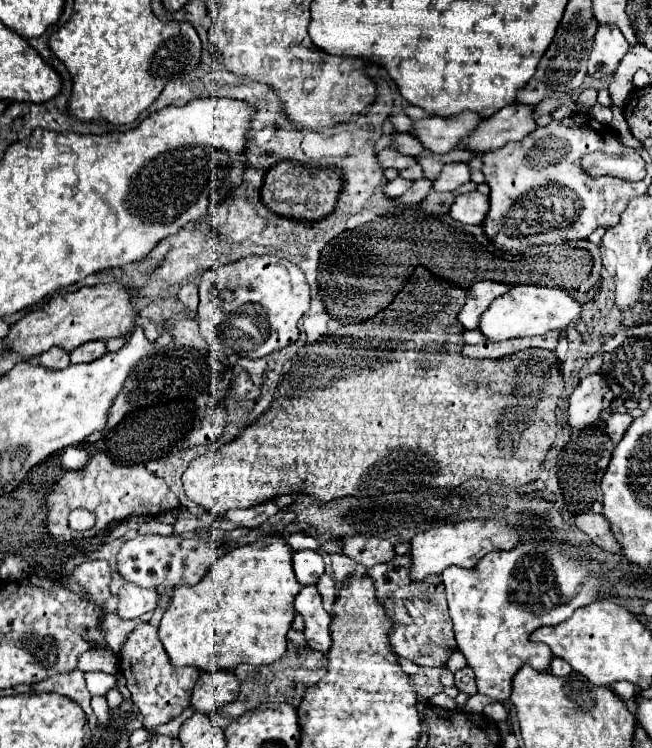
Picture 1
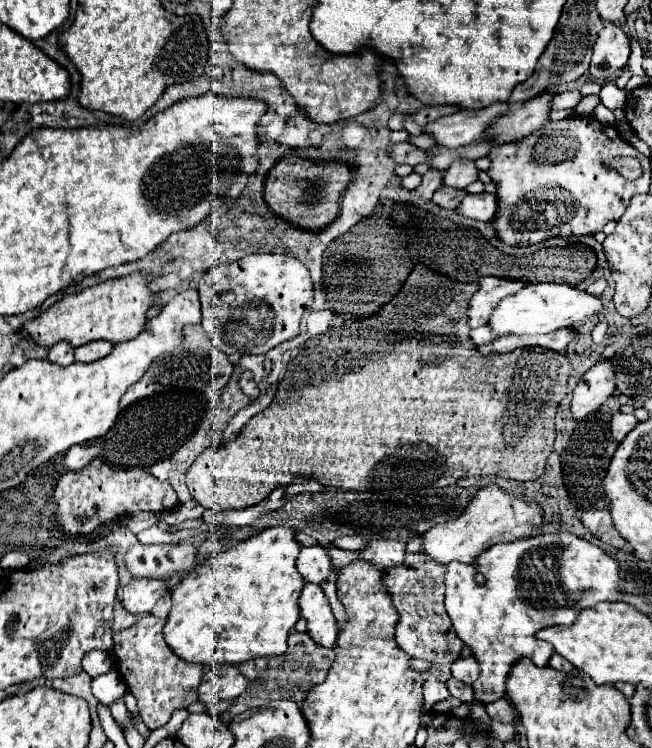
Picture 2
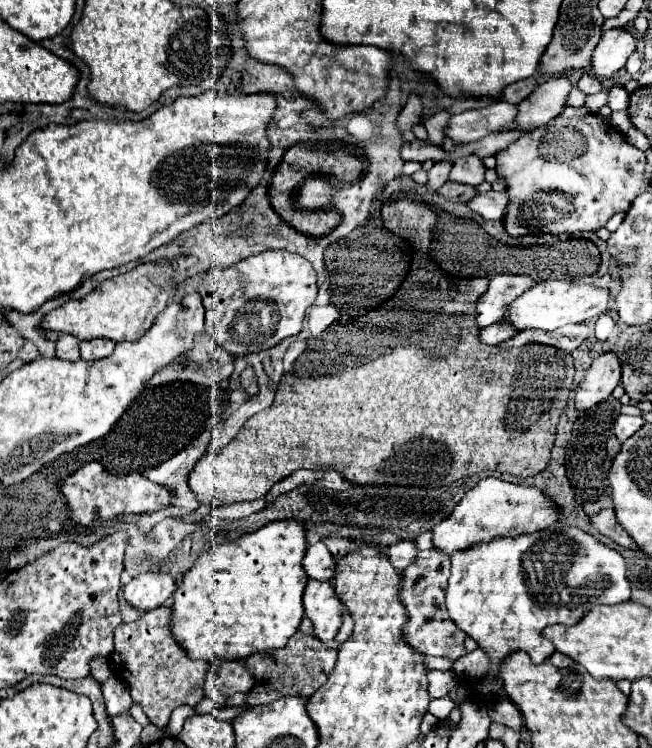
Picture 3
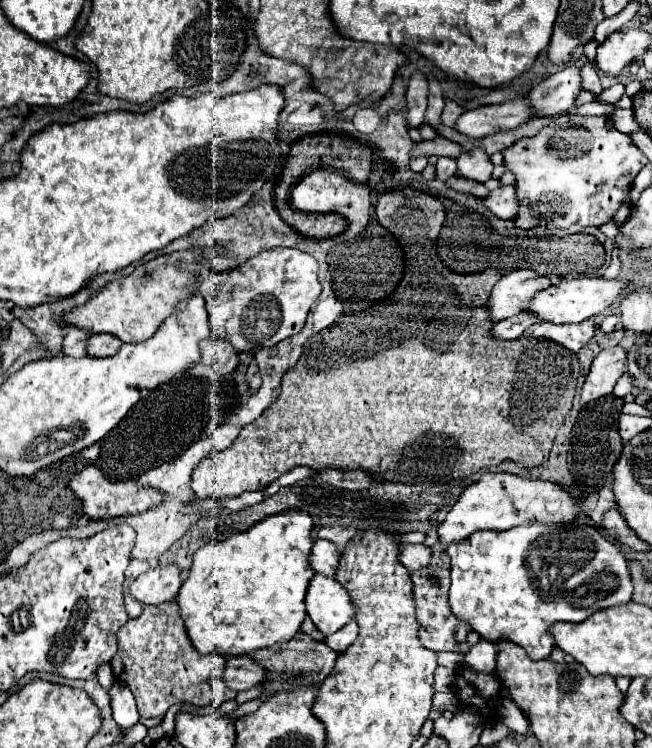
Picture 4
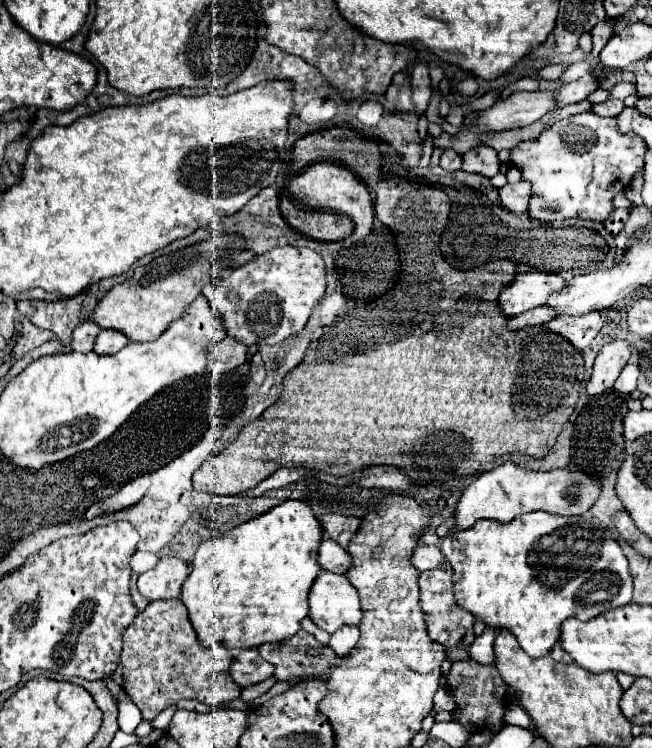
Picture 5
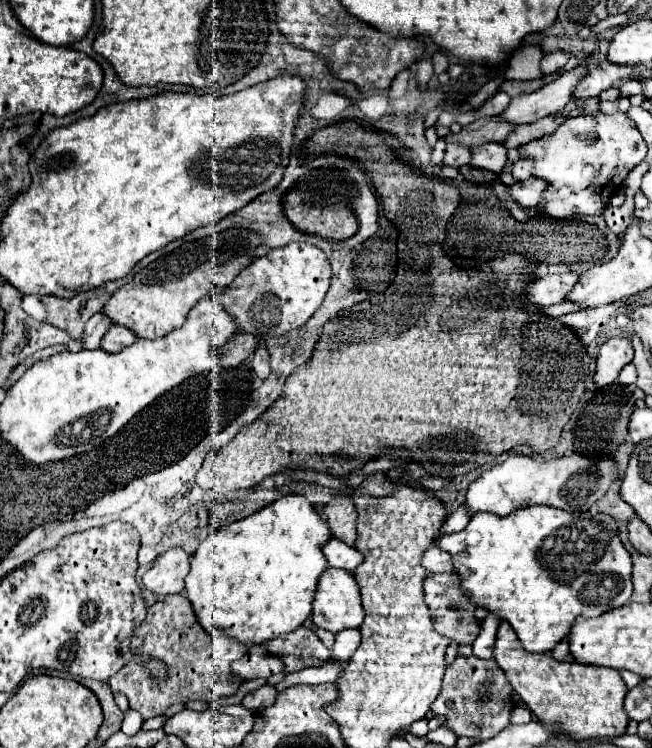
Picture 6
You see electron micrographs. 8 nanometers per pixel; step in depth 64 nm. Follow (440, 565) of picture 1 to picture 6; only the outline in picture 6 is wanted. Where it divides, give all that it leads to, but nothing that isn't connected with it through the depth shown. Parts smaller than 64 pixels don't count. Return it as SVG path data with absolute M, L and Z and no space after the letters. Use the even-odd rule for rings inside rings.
M578 454L556 458L550 462L536 462L528 456L508 456L502 464L486 470L476 478L466 492L464 506L472 518L478 512L492 512L496 516L508 516L518 508L542 504L560 508L566 512L590 510L616 480L616 462L604 458L602 462L590 462Z

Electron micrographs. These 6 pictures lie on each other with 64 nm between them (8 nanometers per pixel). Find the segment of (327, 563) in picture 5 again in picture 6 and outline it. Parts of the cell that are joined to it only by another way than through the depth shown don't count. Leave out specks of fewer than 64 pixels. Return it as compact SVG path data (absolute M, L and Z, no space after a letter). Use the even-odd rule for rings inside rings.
M330 538L326 544L324 544L324 556L326 556L326 562L328 566L332 568L342 568L346 572L352 572L360 562L362 562L362 556L358 554L358 550L354 550L352 546L346 546L344 542L336 540L336 538Z

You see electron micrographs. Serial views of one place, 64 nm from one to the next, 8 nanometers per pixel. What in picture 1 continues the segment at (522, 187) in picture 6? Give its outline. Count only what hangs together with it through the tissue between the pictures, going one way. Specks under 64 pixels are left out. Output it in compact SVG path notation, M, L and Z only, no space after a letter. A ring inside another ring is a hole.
M476 190L456 196L448 216L462 224L482 224L482 218L486 218L486 196Z

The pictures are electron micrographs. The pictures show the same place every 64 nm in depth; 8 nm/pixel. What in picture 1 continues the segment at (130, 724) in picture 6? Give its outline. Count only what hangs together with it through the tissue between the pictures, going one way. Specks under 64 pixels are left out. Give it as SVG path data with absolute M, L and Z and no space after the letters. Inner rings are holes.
M100 670L86 672L84 678L86 678L88 690L90 690L92 694L106 696L106 692L108 692L110 688L116 688L116 678L114 678L112 674L106 674L106 672L100 672Z

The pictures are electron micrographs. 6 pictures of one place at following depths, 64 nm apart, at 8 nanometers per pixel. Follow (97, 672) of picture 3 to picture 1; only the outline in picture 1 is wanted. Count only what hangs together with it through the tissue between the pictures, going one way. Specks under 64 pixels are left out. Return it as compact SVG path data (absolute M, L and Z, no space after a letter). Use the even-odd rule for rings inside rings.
M88 650L84 654L80 654L78 658L78 668L82 672L88 672L88 670L102 670L102 672L108 672L108 674L114 674L118 670L118 658L114 654L110 654L108 650Z

